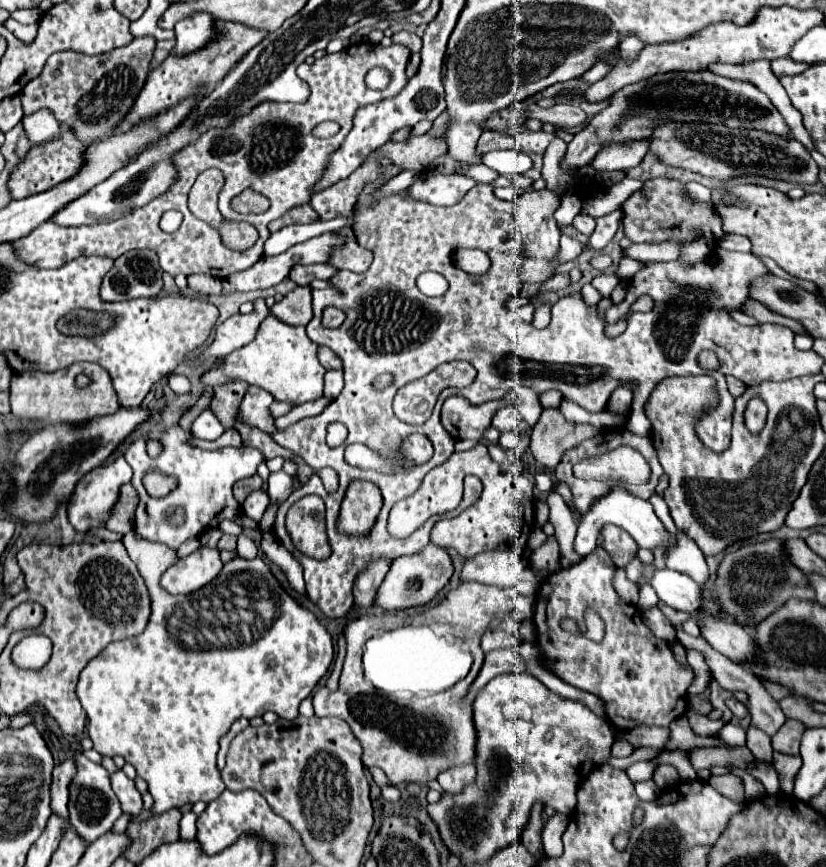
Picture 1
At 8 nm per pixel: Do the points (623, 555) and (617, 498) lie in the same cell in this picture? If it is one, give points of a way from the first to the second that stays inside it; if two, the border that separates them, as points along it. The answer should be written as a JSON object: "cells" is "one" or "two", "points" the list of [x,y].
{"cells":"two","points":[[599,544],[599,535],[602,527],[614,524],[629,532],[640,546],[640,549]]}

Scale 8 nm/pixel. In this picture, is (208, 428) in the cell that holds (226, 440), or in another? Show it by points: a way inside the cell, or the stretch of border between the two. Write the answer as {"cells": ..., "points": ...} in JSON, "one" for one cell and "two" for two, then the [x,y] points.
{"cells":"two","points":[[192,437],[199,439],[207,439],[208,441],[215,441],[222,436],[226,429]]}

